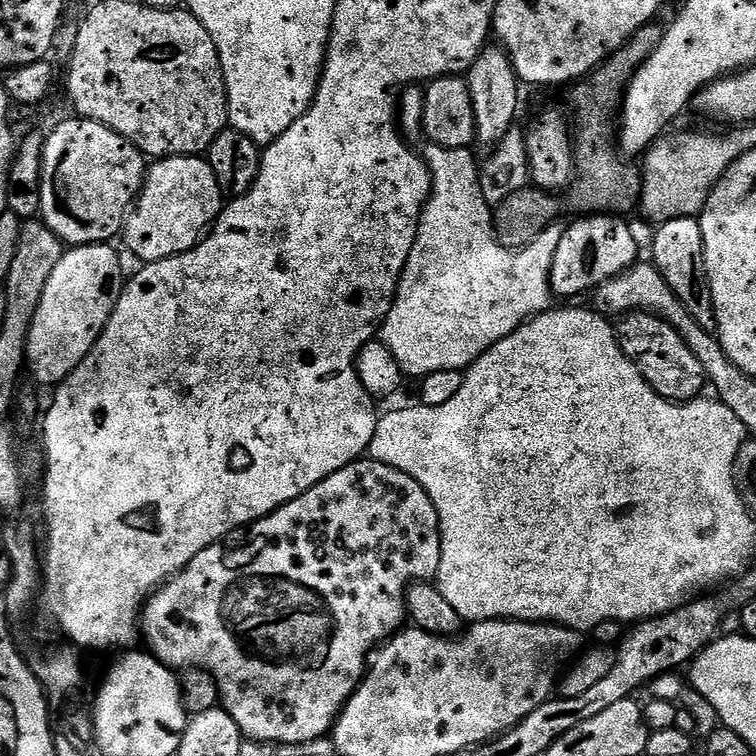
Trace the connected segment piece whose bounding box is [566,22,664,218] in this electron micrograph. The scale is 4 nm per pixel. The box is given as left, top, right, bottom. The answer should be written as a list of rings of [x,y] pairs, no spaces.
[[[653,22],[638,29],[613,56],[609,56],[596,71],[589,72],[571,89],[573,90],[572,108],[576,111],[576,120],[574,116],[574,179],[567,189],[566,197],[568,196],[569,206],[580,211],[577,213],[607,214],[624,218],[629,215],[627,212],[637,211],[640,203],[642,172],[637,165],[636,168],[632,165],[635,163],[631,159],[622,155],[618,147],[617,120],[622,111],[624,93],[628,90],[628,84],[634,78],[636,71],[644,65],[644,59],[654,54],[658,42],[664,36],[664,28],[658,25],[659,23]]]

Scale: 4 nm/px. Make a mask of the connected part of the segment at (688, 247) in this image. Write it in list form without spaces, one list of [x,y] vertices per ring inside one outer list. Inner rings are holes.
[[[695,216],[674,218],[670,222],[659,225],[652,236],[651,263],[666,278],[670,290],[686,306],[690,318],[698,322],[698,326],[712,330],[716,327],[716,311],[708,285],[708,275],[704,265],[704,243],[702,242],[702,226]]]

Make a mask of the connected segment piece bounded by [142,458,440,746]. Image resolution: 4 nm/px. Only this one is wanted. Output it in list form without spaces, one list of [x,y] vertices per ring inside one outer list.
[[[361,458],[330,474],[330,478],[318,482],[318,486],[286,502],[275,512],[246,528],[237,528],[224,539],[202,550],[202,554],[198,554],[181,572],[171,577],[167,584],[160,585],[148,597],[142,609],[142,640],[148,643],[145,644],[147,651],[173,670],[184,668],[207,672],[216,681],[219,703],[228,711],[230,718],[238,722],[241,736],[277,746],[312,744],[331,733],[345,701],[356,692],[360,681],[364,679],[374,649],[384,641],[391,640],[405,627],[408,607],[404,596],[408,588],[417,582],[435,581],[439,565],[438,510],[434,510],[434,502],[430,502],[426,490],[422,490],[422,486],[418,486],[410,474],[402,474],[402,470],[394,470],[394,466],[386,466],[371,458]]]

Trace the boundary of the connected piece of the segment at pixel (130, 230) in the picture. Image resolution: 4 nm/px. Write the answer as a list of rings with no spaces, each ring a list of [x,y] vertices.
[[[170,156],[153,164],[156,165],[147,169],[144,186],[122,229],[122,241],[140,262],[165,260],[195,248],[216,223],[226,203],[207,159]]]

